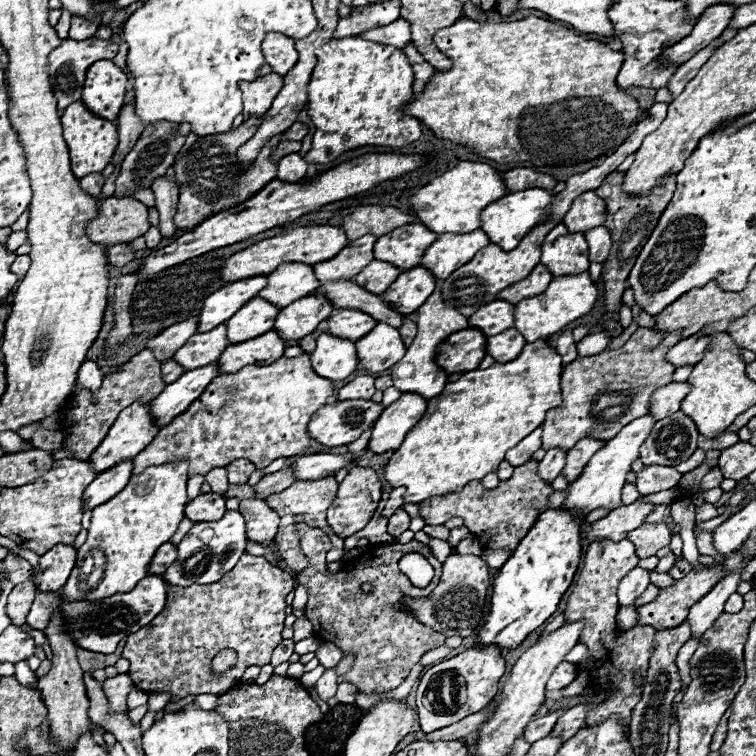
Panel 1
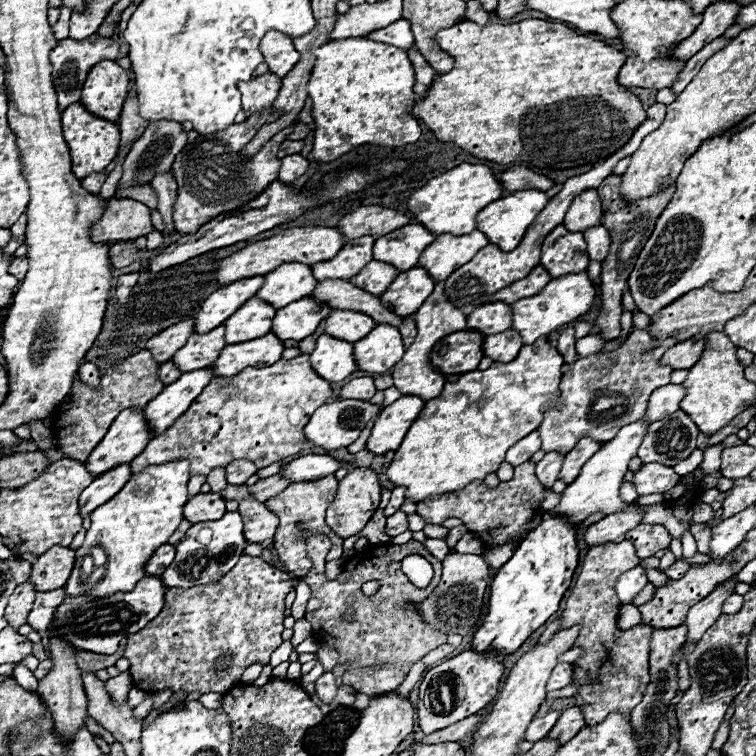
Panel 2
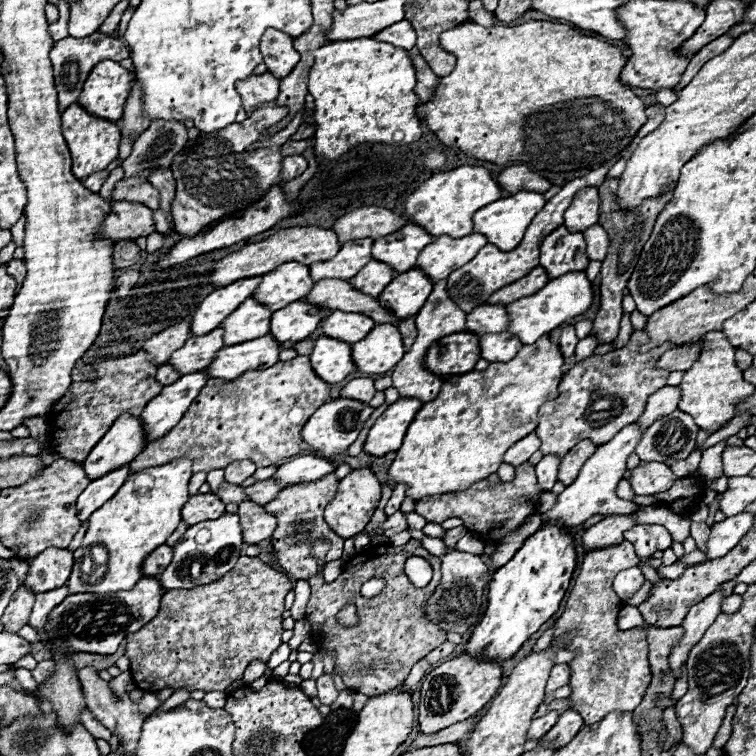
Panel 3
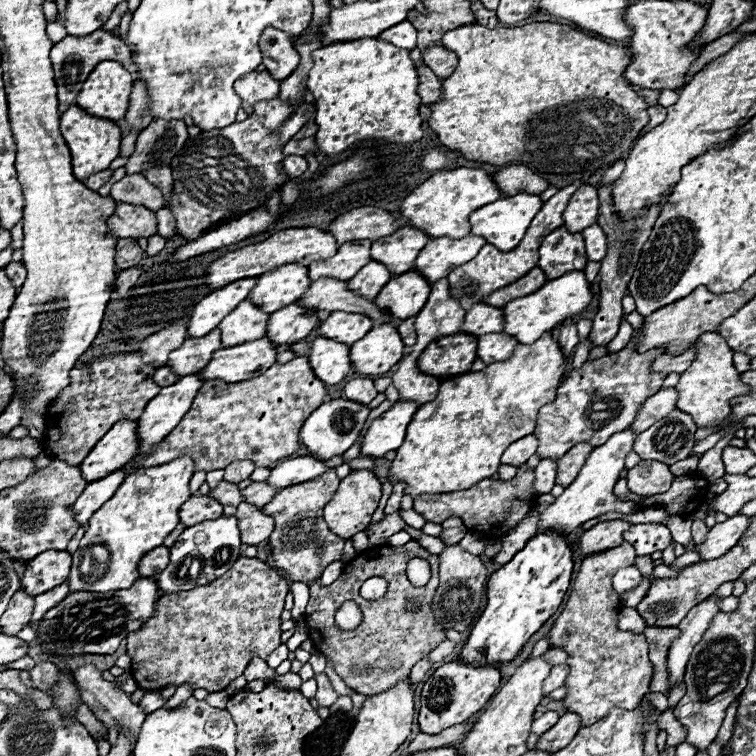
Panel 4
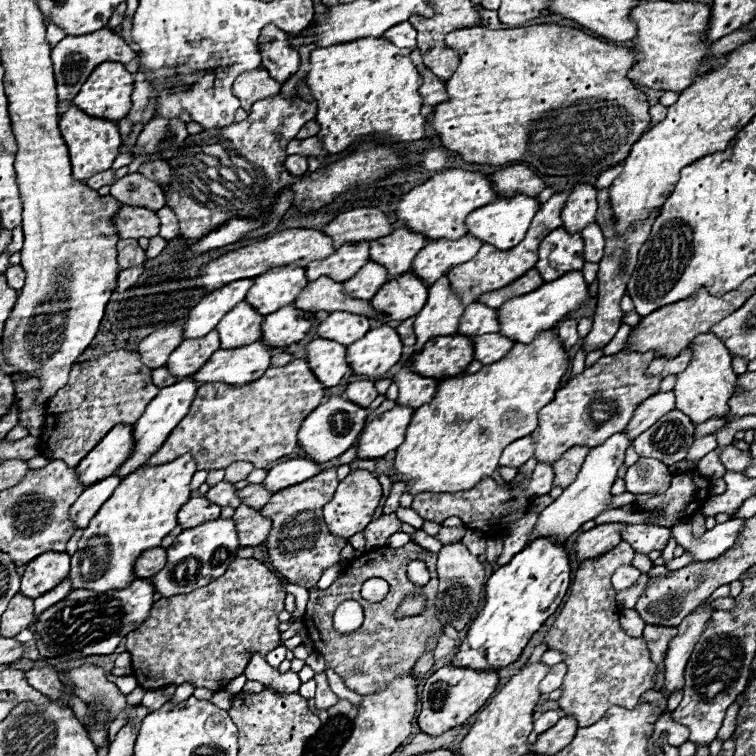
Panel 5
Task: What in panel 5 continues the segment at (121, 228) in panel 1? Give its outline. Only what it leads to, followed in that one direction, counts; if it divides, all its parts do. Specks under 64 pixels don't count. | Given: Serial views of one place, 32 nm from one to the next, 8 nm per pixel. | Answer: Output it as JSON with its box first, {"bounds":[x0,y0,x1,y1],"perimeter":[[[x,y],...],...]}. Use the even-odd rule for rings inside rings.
{"bounds":[112,206,158,238],"perimeter":[[[120,206],[112,218],[112,226],[120,238],[152,238],[158,234],[156,212],[142,206]]]}

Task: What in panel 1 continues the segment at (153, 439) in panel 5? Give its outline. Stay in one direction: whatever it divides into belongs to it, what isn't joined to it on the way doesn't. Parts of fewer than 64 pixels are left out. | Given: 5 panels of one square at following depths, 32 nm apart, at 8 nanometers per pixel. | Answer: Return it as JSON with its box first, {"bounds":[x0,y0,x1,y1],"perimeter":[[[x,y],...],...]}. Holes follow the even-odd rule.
{"bounds":[152,362,220,428],"perimeter":[[[214,362],[188,370],[176,382],[168,384],[164,392],[152,400],[152,414],[160,418],[160,428],[164,428],[168,420],[176,418],[176,414],[182,414],[186,406],[190,406],[190,402],[194,402],[208,386],[208,382],[212,382],[216,376],[220,376],[220,370]]]}

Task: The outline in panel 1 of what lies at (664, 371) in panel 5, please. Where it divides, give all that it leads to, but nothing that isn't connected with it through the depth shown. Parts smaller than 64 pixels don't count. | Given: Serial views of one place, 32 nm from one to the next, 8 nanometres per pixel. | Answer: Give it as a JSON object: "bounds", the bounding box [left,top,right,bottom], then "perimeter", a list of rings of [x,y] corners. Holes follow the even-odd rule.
{"bounds":[666,334,710,368],"perimeter":[[[694,334],[690,338],[680,340],[676,346],[672,346],[672,350],[666,354],[666,358],[676,368],[678,366],[686,366],[686,364],[696,364],[704,356],[708,344],[710,344],[710,336],[706,336],[706,334]]]}

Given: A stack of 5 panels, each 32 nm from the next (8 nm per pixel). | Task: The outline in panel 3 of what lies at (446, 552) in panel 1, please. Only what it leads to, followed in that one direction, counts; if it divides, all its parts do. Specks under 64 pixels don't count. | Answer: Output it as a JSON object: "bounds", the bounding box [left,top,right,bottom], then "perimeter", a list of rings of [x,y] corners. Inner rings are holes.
{"bounds":[422,536,446,558],"perimeter":[[[424,536],[422,546],[424,546],[432,556],[442,558],[442,556],[446,554],[446,544],[444,544],[444,540],[442,540],[442,538],[428,538],[428,536]]]}

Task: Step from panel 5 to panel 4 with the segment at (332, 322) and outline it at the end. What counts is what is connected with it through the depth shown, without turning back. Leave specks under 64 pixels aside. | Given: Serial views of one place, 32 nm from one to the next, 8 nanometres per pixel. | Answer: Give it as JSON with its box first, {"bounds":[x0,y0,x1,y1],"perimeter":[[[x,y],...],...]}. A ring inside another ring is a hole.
{"bounds":[320,312,372,344],"perimeter":[[[332,312],[322,324],[320,334],[324,338],[332,338],[344,344],[354,344],[364,338],[372,330],[372,320],[364,314],[350,314],[350,312]]]}

